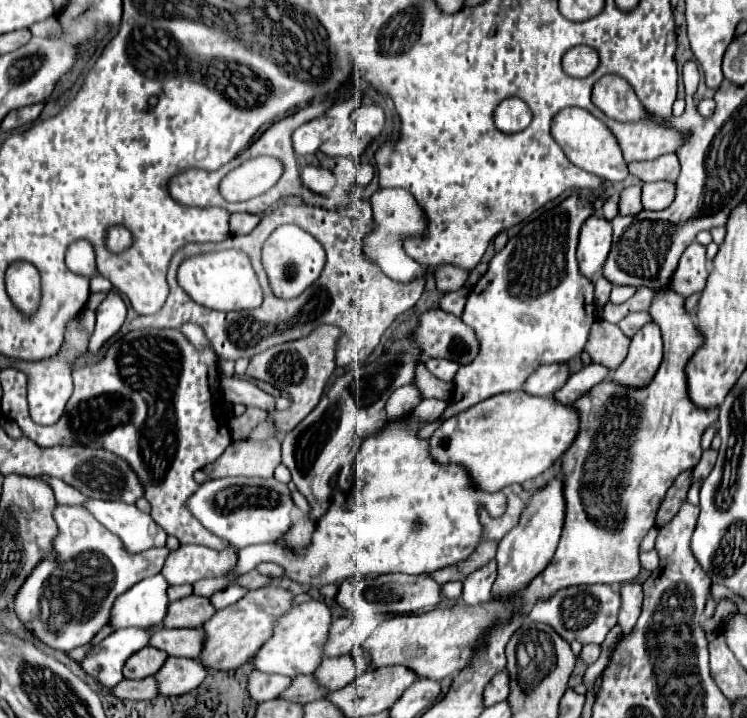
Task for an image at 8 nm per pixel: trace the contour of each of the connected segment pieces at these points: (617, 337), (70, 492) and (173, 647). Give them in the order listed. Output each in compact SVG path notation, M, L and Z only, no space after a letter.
M595 321L589 333L589 341L585 345L585 351L589 353L593 363L601 363L615 371L629 349L629 337L623 335L623 331L617 325L611 325L607 321Z
M43 475L41 477L55 493L55 499L57 503L65 503L65 505L81 505L85 501L85 495L81 495L75 487L67 485L65 481L57 479L57 477L49 477L49 475Z
M161 629L151 637L151 647L157 647L173 657L199 657L203 651L201 629Z

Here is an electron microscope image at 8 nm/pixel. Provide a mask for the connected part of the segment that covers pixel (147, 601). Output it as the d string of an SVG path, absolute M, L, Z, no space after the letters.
M161 573L135 583L115 601L109 623L117 629L161 623L169 603L167 587L169 585Z

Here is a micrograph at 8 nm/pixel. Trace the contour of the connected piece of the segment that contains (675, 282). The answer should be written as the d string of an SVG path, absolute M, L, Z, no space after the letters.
M691 243L679 259L679 265L667 285L683 299L689 299L695 293L701 293L707 283L707 269L705 269L705 247L699 243Z

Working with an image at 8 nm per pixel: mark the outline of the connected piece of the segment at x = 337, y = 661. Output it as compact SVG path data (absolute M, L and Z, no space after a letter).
M347 653L345 657L325 659L315 671L315 677L323 687L337 691L349 685L363 671L367 671L367 657L363 657L363 653Z

